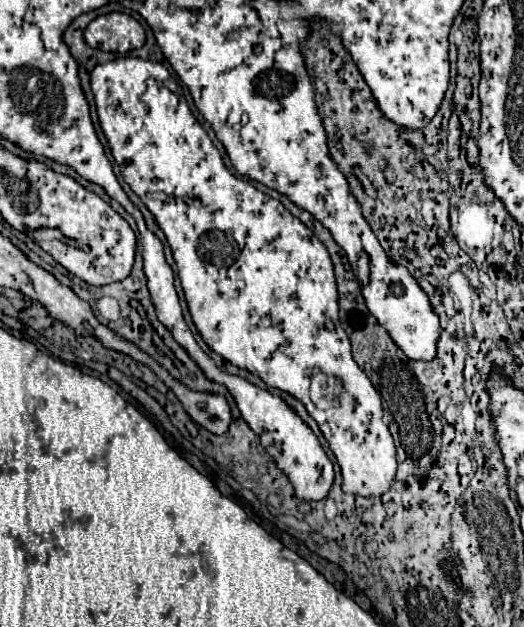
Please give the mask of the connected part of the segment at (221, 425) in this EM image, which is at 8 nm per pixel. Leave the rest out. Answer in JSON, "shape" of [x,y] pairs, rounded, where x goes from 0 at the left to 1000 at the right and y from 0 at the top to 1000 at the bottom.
{"shape":[[[246,545],[239,549],[239,557],[218,558],[252,568],[258,576],[286,585],[302,604],[324,617],[332,624],[332,630],[344,636],[344,643],[351,646],[355,659],[370,668],[370,675],[378,675],[382,681],[397,684],[408,694],[427,694],[435,687],[439,678],[439,649],[431,643],[427,633],[420,630],[405,630],[405,627],[374,627],[363,624],[359,617],[351,617],[347,611],[340,611],[328,598],[321,598],[290,569],[282,569],[279,563],[271,563],[260,550]]]}

